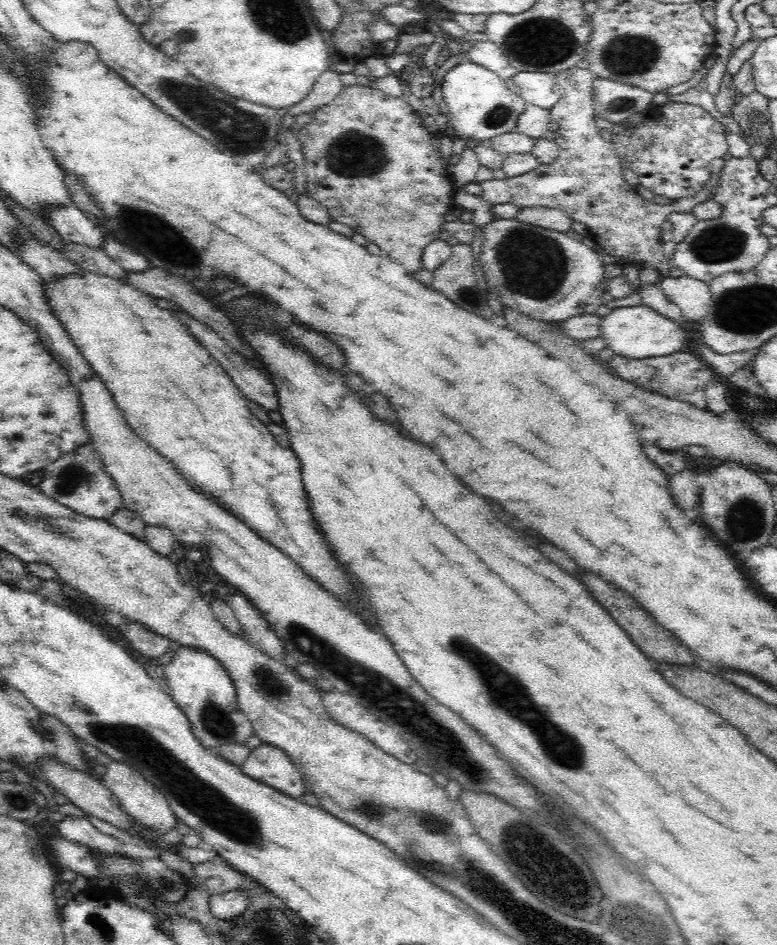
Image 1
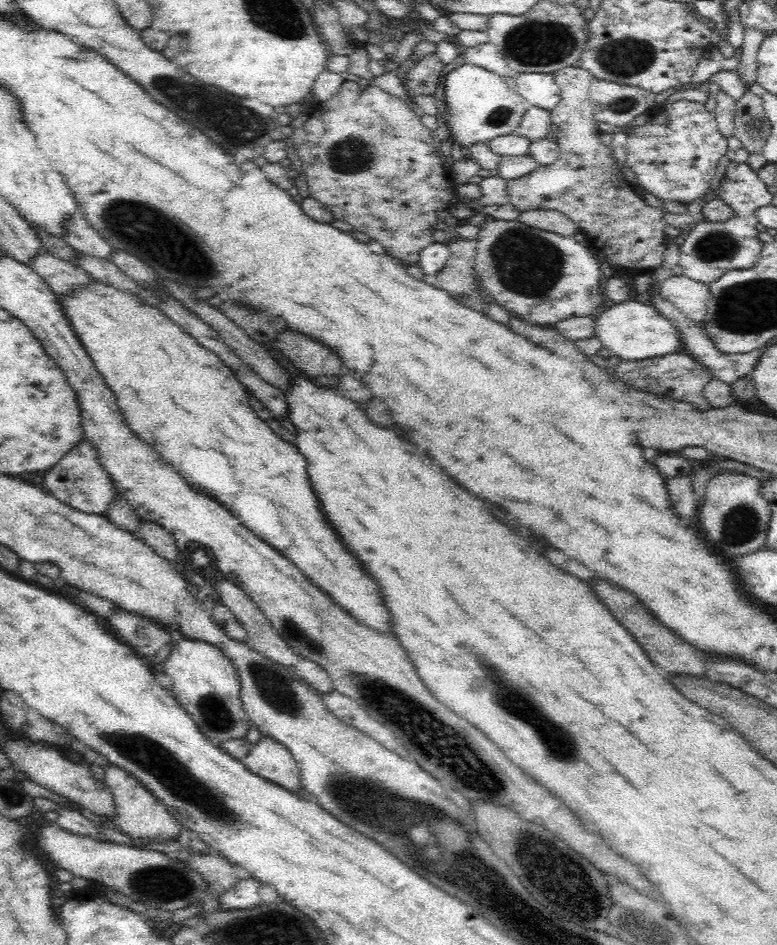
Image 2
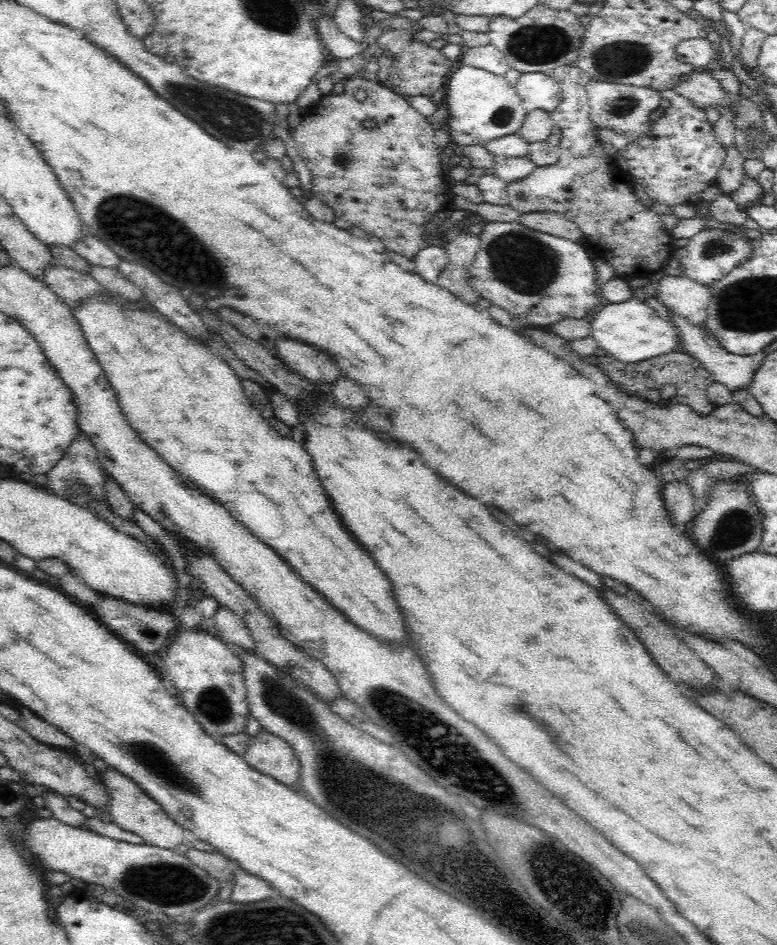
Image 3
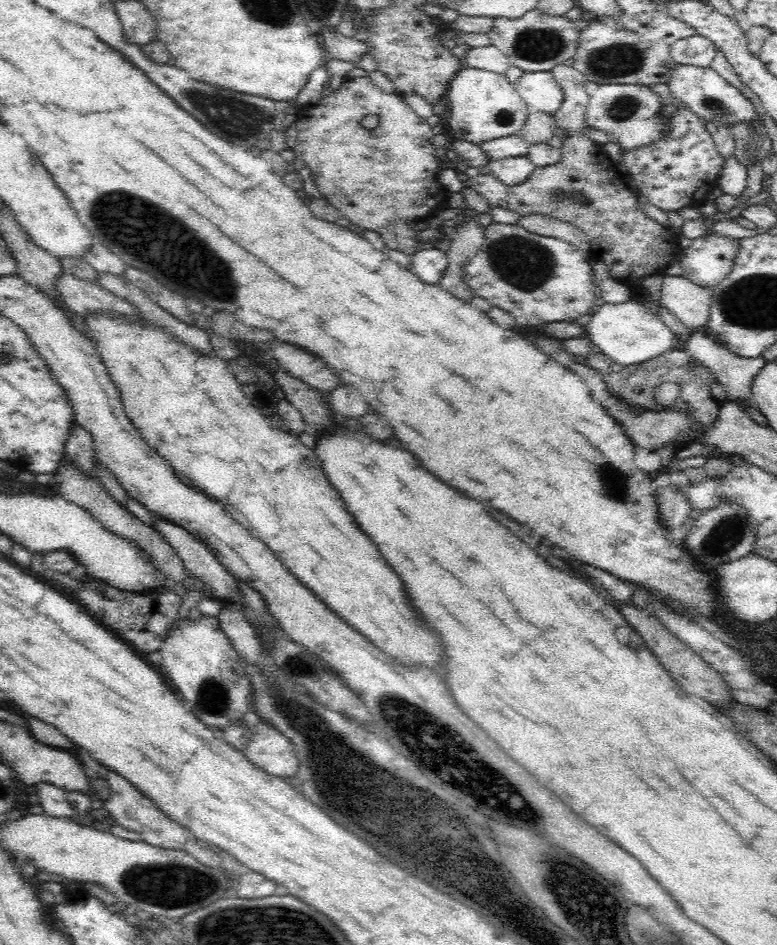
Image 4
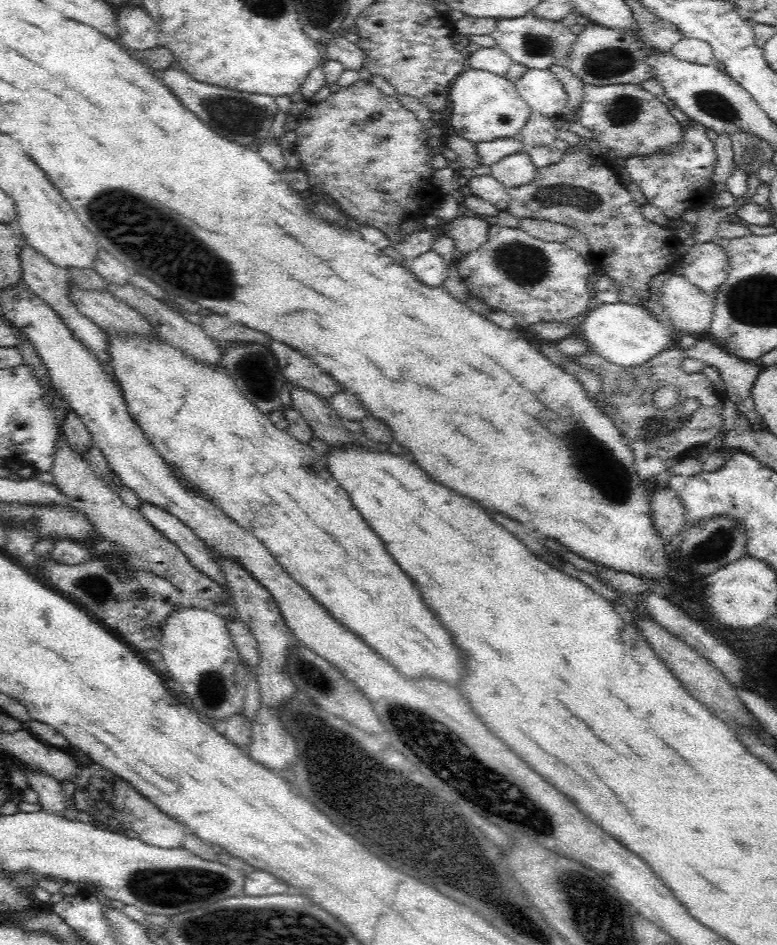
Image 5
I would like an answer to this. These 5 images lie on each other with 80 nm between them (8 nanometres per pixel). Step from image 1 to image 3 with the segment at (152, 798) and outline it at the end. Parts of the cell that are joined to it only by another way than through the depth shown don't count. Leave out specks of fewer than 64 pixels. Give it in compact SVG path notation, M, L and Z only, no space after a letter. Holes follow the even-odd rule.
M108 768L102 776L102 783L107 788L109 796L108 804L105 806L103 815L111 823L117 824L120 828L134 832L144 839L144 842L152 846L175 850L186 842L189 837L183 826L171 819L166 811L154 802L132 779L126 775L122 776L114 768Z

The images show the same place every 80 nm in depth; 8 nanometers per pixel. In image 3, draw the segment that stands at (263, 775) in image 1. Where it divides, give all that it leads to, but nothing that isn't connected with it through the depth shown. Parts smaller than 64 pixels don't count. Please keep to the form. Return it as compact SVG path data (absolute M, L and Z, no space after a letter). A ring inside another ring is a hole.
M264 729L252 737L252 744L242 757L253 769L289 787L300 778L300 761L292 747Z

